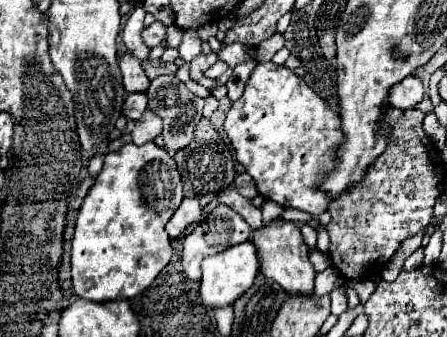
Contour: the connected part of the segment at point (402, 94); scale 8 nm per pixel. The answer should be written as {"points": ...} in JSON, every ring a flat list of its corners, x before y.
{"points":[[406,77,388,91,388,103,398,109,412,109,424,97,422,81,416,77]]}

